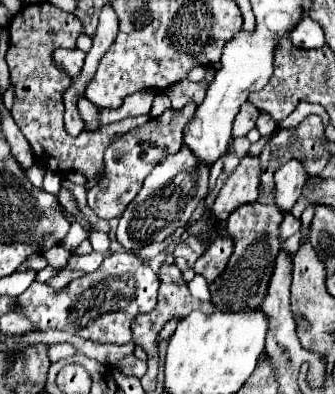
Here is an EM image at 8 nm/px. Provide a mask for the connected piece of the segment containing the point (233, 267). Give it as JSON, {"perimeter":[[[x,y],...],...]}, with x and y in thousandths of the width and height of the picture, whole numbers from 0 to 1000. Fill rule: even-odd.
{"perimeter":[[[785,518],[713,523],[678,558],[678,594],[696,604],[696,645],[684,655],[678,685],[624,721],[630,761],[648,787],[725,787],[779,782],[785,746],[797,746],[797,716],[809,711],[809,685],[821,680],[821,655],[839,635],[833,569],[845,543],[821,528],[791,528]]]}

